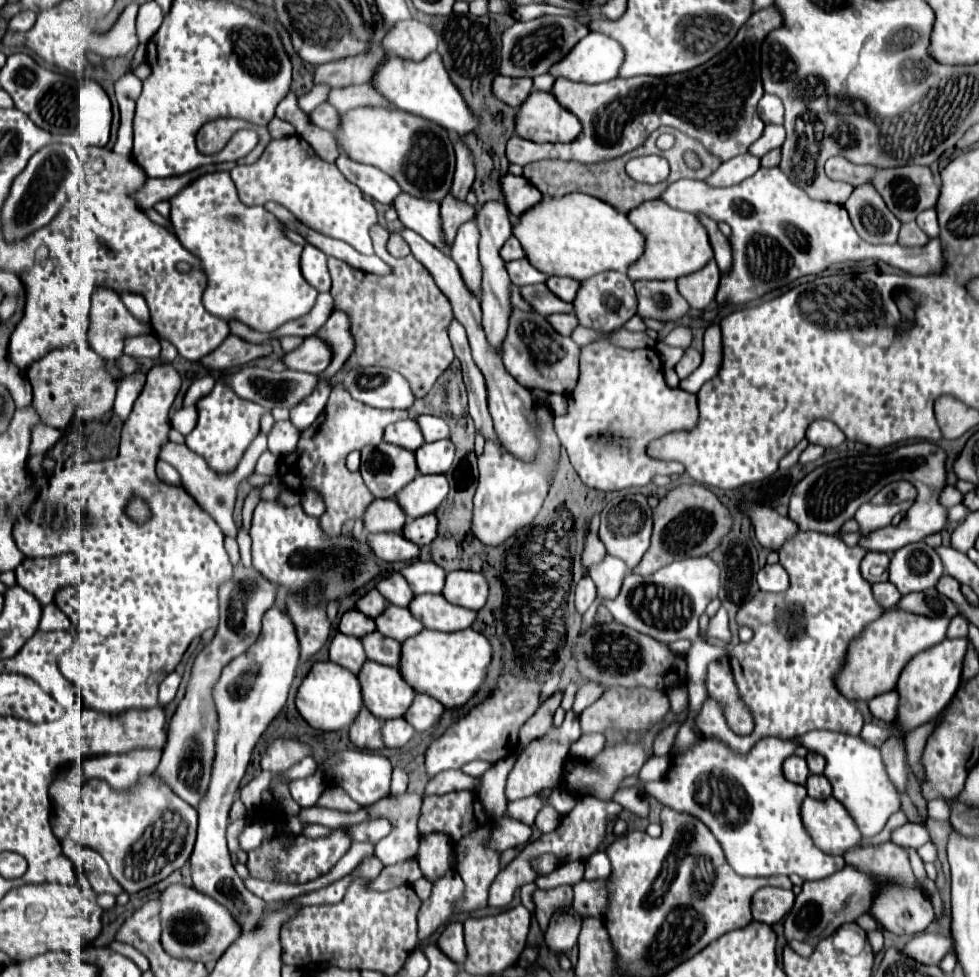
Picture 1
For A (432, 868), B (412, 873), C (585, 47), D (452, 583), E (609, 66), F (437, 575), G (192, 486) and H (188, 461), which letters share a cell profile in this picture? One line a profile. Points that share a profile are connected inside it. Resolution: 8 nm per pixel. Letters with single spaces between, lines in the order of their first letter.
A
B
C E
D
F
G H

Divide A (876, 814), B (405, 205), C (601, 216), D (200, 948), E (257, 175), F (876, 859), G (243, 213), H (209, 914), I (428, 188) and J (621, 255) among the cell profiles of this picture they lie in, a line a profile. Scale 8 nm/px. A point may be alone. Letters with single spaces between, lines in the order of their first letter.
A
B
C J
D H
E
F
G
I

